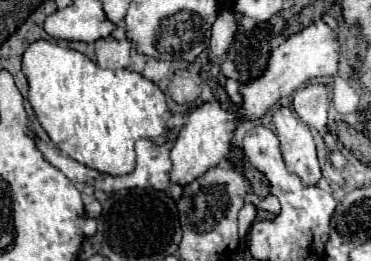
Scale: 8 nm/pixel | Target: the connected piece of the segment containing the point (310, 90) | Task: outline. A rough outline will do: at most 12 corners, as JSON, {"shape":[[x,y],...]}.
{"shape":[[327,85],[297,89],[293,109],[311,129],[327,131]]}

